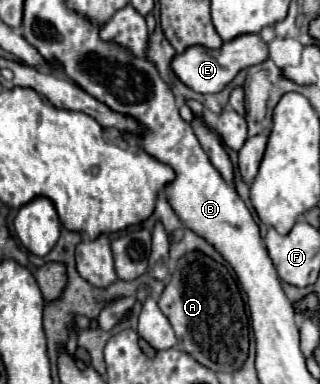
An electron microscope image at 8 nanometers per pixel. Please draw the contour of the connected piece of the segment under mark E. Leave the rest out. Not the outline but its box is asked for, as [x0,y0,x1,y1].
[171,33,269,93]

